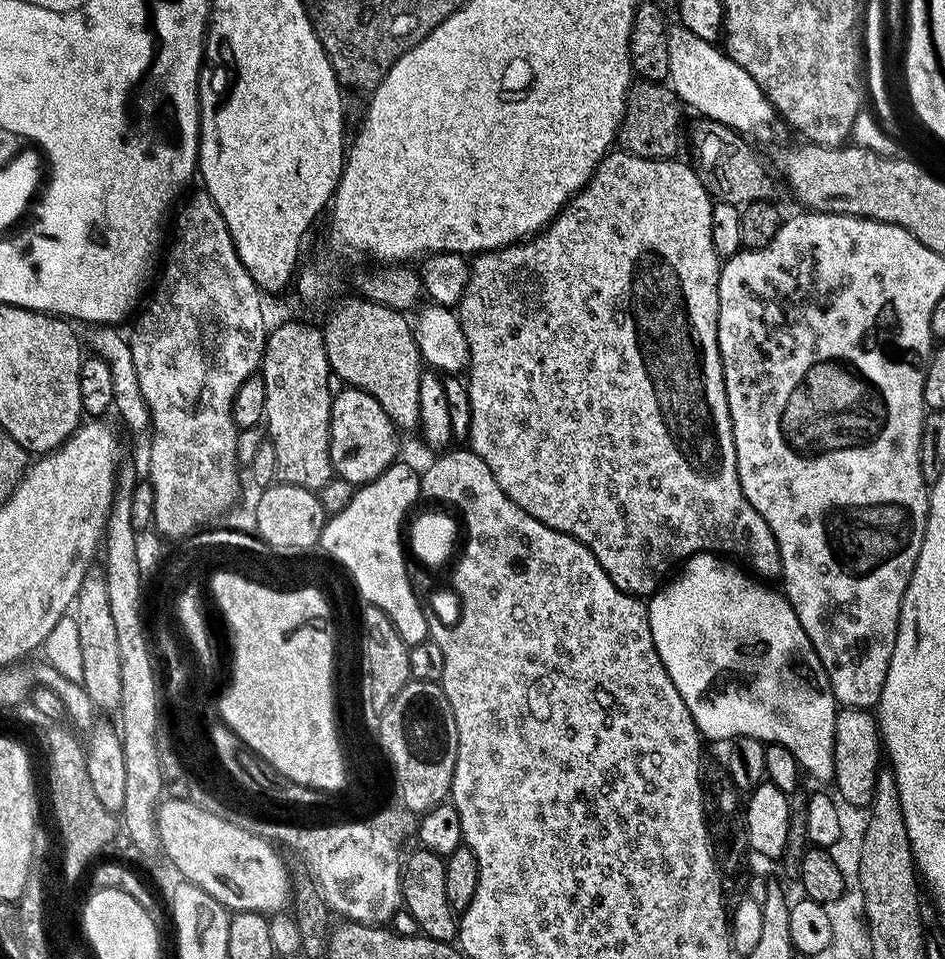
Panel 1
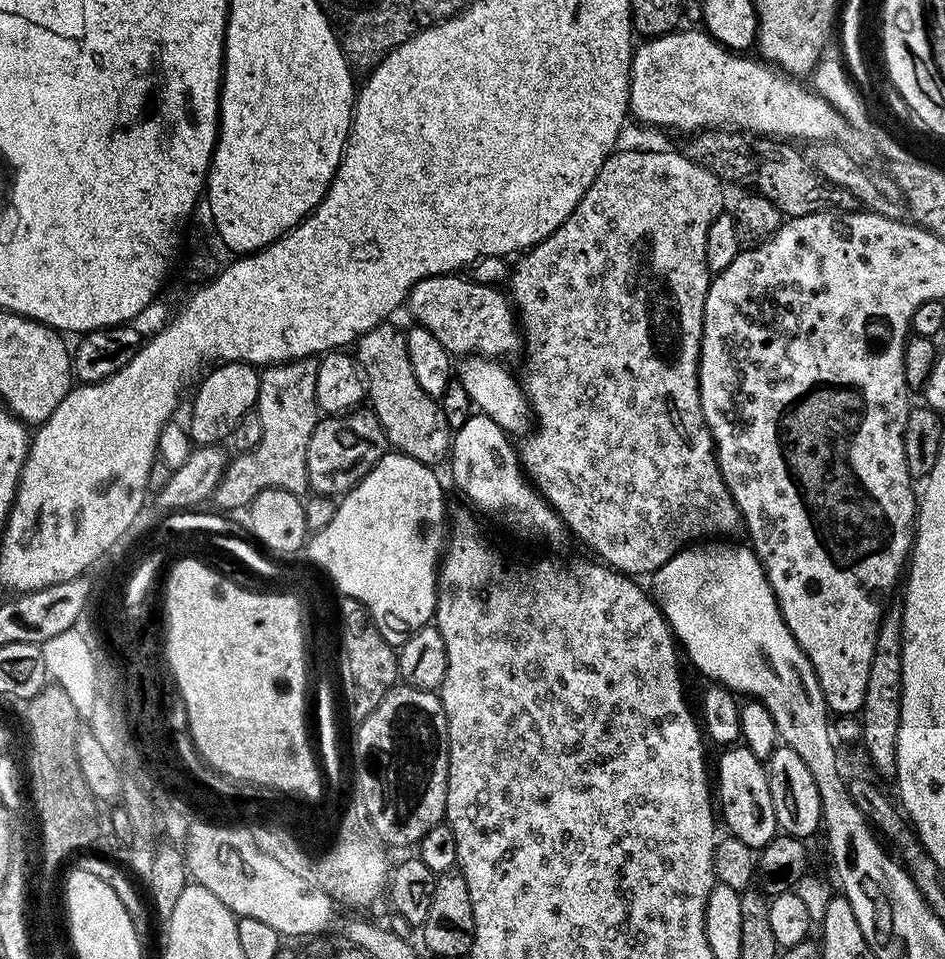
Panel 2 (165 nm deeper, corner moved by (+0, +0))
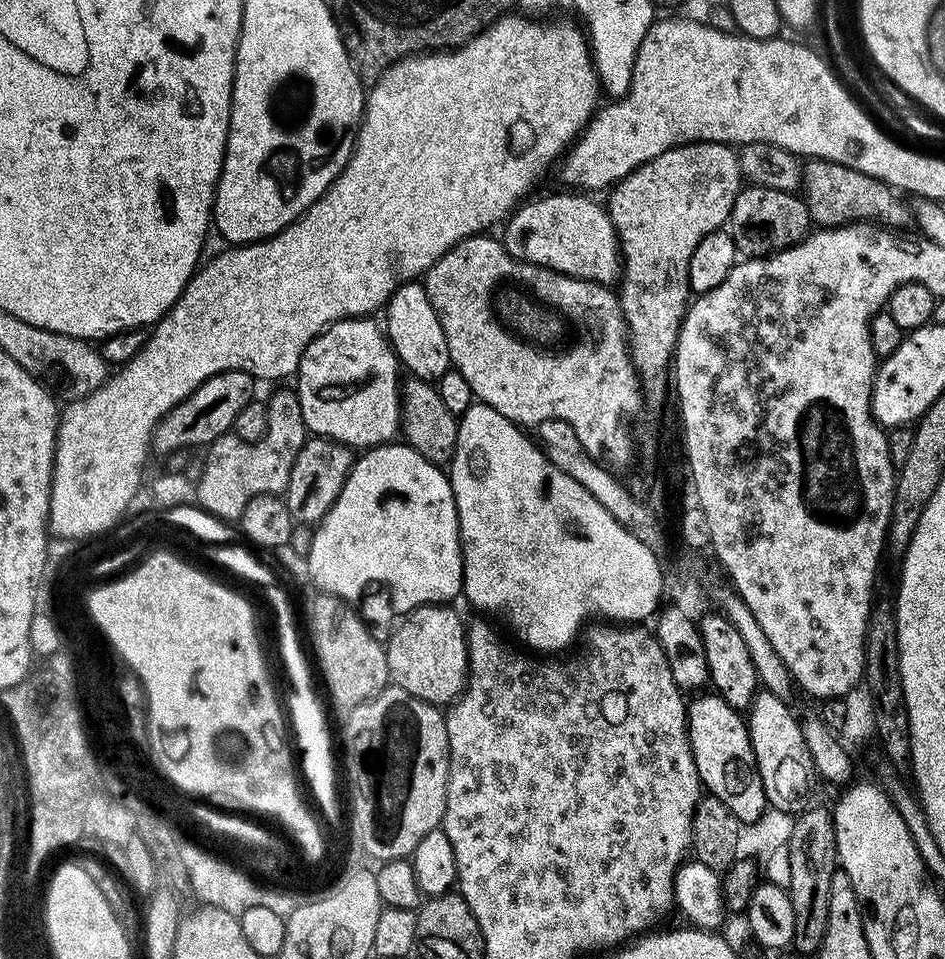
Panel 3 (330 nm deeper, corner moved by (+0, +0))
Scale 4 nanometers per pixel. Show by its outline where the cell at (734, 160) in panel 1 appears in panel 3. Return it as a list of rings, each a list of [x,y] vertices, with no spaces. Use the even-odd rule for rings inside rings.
[[[808,158],[803,161],[804,182],[802,185],[802,199],[808,207],[808,213],[813,225],[822,228],[839,228],[842,224],[857,222],[875,222],[880,226],[887,226],[893,230],[903,229],[903,224],[910,220],[910,208],[907,203],[899,200],[894,189],[884,184],[878,178],[870,178],[870,174],[862,174],[862,170],[854,170],[850,166],[842,166],[838,162]]]

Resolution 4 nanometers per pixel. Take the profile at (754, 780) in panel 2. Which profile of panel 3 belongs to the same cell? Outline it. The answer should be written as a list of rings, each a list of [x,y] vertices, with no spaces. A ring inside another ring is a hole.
[[[708,694],[697,695],[693,699],[697,700],[687,705],[688,737],[701,785],[707,795],[720,799],[741,824],[752,823],[769,807],[769,802],[758,774],[758,762],[754,758],[745,717],[720,696],[704,695]]]

